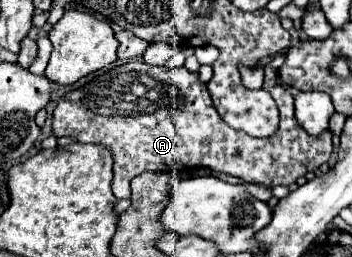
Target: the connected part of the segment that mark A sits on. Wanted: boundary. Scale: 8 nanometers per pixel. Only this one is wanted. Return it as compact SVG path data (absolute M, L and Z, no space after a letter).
M142 59L122 63L120 67L114 67L106 71L102 77L94 77L86 85L82 85L76 91L68 91L64 97L60 97L54 117L52 117L52 131L54 137L74 137L78 143L94 143L108 147L112 157L114 157L114 181L112 181L112 193L122 199L130 197L130 179L146 173L146 171L186 171L186 169L196 169L196 167L206 167L212 171L224 171L236 177L242 177L248 183L260 183L264 187L274 187L274 185L292 185L296 183L298 177L306 175L308 171L316 171L324 161L330 159L332 153L332 133L324 131L322 135L308 135L302 131L302 127L292 121L292 95L290 91L278 81L276 67L266 65L264 69L264 91L268 91L278 109L280 109L280 127L274 135L256 139L236 129L230 129L226 125L212 101L210 93L206 89L206 83L198 81L196 73L190 73L188 69L166 69L166 67L154 67L144 63Z

